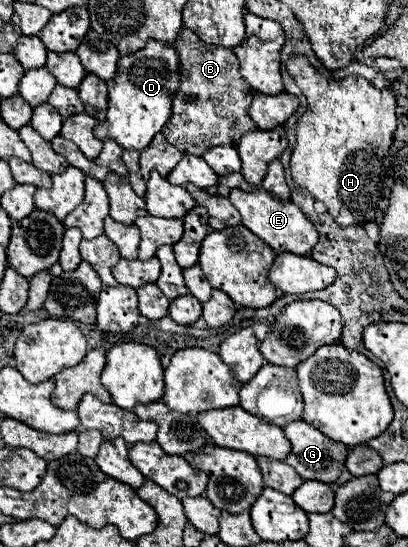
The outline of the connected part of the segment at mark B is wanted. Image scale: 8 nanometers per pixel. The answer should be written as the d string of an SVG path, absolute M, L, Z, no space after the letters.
M188 28L180 30L174 46L180 54L182 82L172 102L172 116L168 124L164 124L162 134L180 152L194 156L202 156L206 150L220 144L238 146L240 138L254 130L256 124L248 116L254 90L242 78L236 54L230 48L208 46L206 42L200 42L200 38Z

